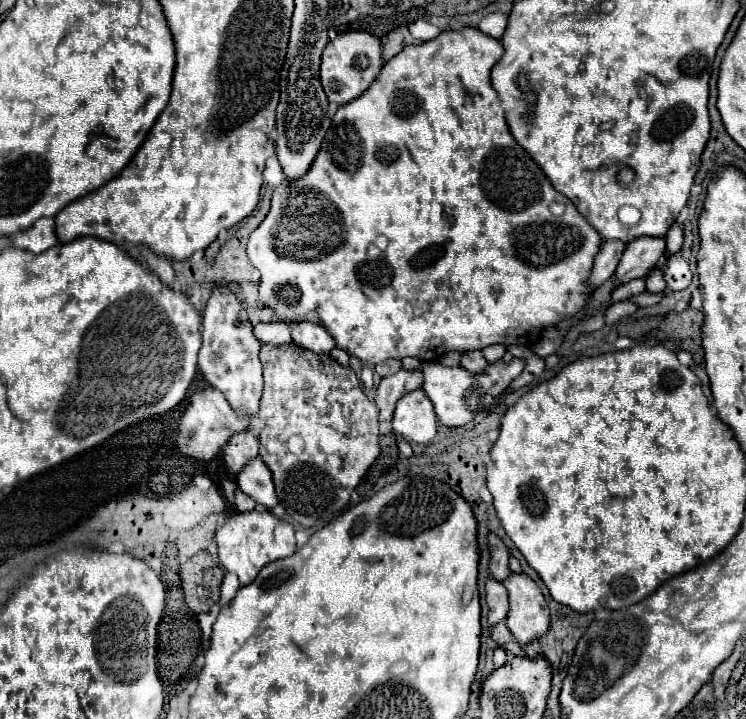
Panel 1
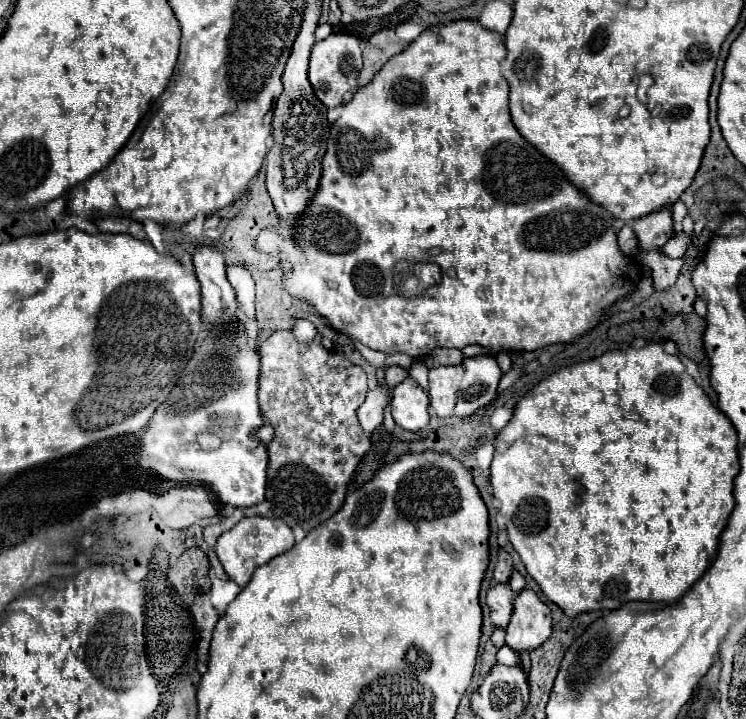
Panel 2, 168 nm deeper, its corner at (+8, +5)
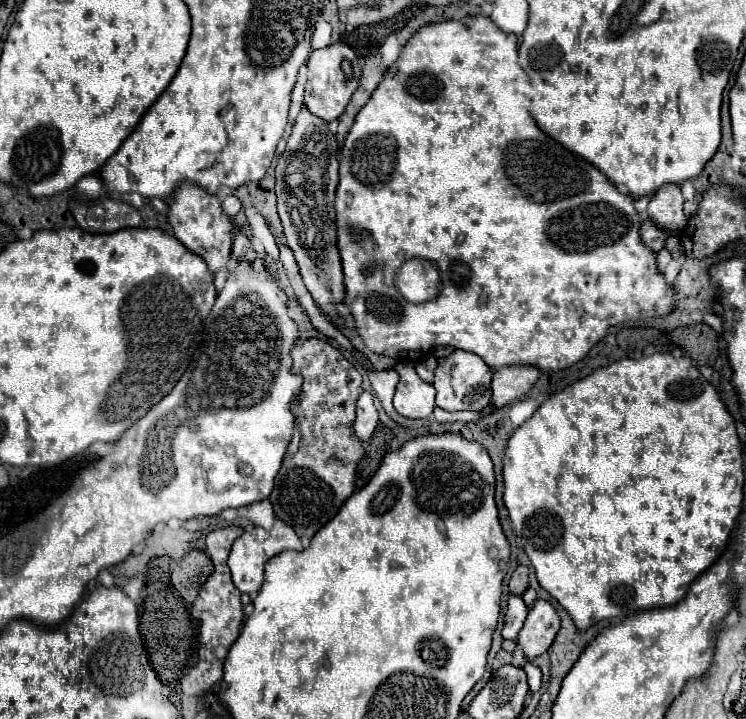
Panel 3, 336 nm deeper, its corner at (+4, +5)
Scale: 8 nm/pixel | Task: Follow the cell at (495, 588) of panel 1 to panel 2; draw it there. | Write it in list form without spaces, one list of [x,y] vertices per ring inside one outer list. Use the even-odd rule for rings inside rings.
[[[507,583],[495,585],[489,589],[487,605],[491,609],[491,621],[495,627],[505,629],[509,625],[511,615],[513,615],[513,601],[515,601],[515,593],[511,591]]]

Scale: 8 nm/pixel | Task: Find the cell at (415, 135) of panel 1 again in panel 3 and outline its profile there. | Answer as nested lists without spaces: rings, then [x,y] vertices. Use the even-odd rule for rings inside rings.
[[[473,17],[473,19],[461,19],[461,21],[443,21],[443,23],[431,23],[431,25],[425,25],[421,27],[409,41],[407,45],[403,47],[399,59],[393,63],[393,67],[389,67],[385,79],[379,83],[379,87],[373,91],[371,99],[367,101],[367,105],[357,113],[355,117],[355,123],[353,127],[349,129],[349,135],[345,137],[345,143],[339,151],[339,185],[337,185],[337,193],[335,193],[335,213],[337,213],[337,247],[339,247],[339,253],[341,253],[341,265],[343,265],[343,283],[345,283],[345,299],[343,303],[349,303],[351,305],[351,315],[357,323],[357,333],[361,335],[361,339],[365,341],[365,345],[373,351],[373,353],[379,353],[379,355],[387,355],[387,357],[393,357],[393,359],[401,359],[401,357],[407,357],[407,359],[417,359],[417,357],[423,357],[425,353],[429,353],[433,347],[439,347],[439,345],[451,345],[455,349],[463,349],[463,351],[471,351],[475,355],[479,355],[491,369],[499,369],[503,365],[513,365],[513,363],[525,363],[525,365],[537,365],[543,373],[553,373],[553,371],[559,371],[559,369],[565,369],[565,367],[571,367],[573,363],[581,361],[589,351],[591,347],[601,341],[607,333],[607,329],[611,325],[619,325],[627,319],[647,319],[647,317],[661,317],[661,315],[667,315],[673,307],[675,307],[675,293],[671,289],[671,285],[665,283],[663,275],[657,271],[655,267],[655,253],[651,249],[647,249],[641,239],[639,239],[639,217],[637,217],[637,211],[633,207],[633,197],[629,195],[623,195],[619,193],[607,179],[603,173],[599,173],[593,165],[589,165],[585,159],[581,161],[581,157],[573,155],[571,151],[563,149],[557,141],[553,141],[553,147],[551,147],[551,141],[549,137],[537,129],[533,117],[529,115],[529,97],[525,93],[525,89],[529,87],[529,81],[527,81],[527,75],[523,73],[523,69],[519,67],[517,63],[517,37],[511,35],[511,33],[503,33],[499,27],[495,27],[495,23],[489,19],[489,17]],[[411,257],[425,257],[425,259],[433,259],[437,265],[439,265],[439,271],[441,271],[441,291],[439,295],[433,299],[433,301],[427,301],[427,303],[421,303],[421,305],[413,305],[409,301],[405,301],[393,279],[395,279],[395,273],[397,269],[403,265],[405,259],[411,259]]]

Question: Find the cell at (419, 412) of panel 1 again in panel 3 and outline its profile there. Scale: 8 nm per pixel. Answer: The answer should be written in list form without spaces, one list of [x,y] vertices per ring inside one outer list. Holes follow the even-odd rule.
[[[397,363],[399,383],[393,397],[393,407],[407,419],[425,419],[435,407],[435,389],[431,383],[419,379],[411,363]]]

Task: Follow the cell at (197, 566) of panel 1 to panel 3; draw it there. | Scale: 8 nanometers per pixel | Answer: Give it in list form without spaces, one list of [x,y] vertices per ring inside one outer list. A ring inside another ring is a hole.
[[[189,551],[171,571],[173,587],[181,593],[181,597],[187,603],[193,603],[197,599],[197,593],[201,585],[209,579],[213,573],[213,563],[205,551]]]

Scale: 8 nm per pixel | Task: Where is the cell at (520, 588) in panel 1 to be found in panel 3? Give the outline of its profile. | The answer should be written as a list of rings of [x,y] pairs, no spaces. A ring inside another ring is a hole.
[[[535,599],[529,609],[529,617],[517,635],[517,645],[521,645],[527,659],[545,653],[559,631],[559,615],[553,605],[545,599]]]

